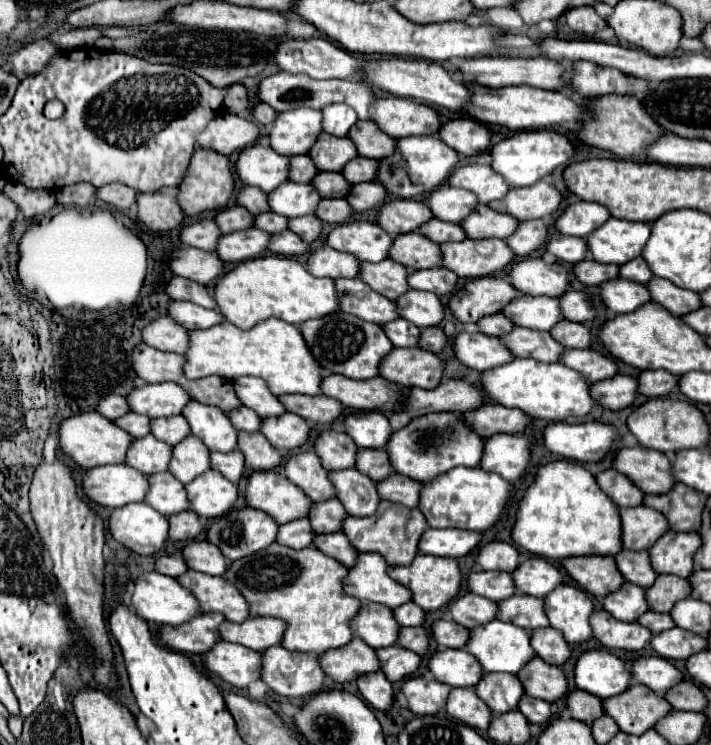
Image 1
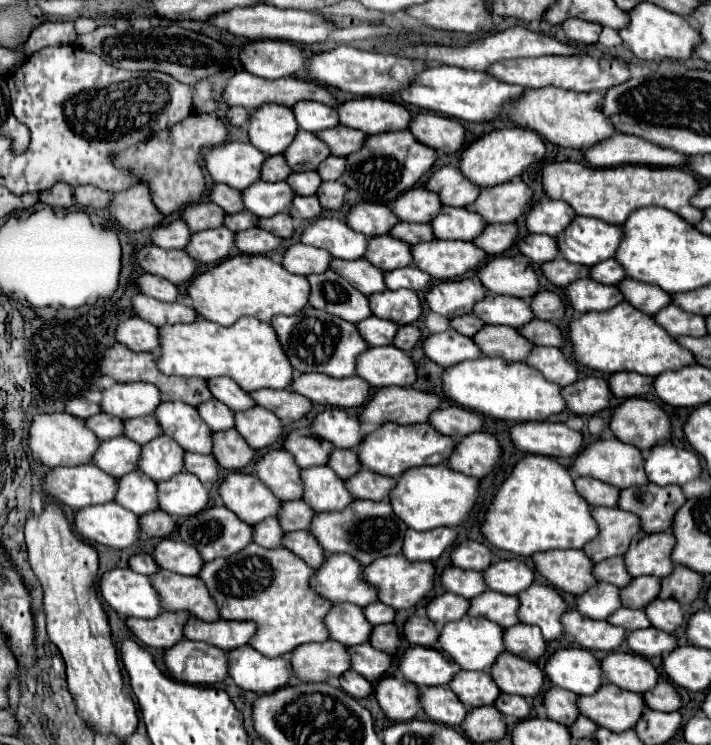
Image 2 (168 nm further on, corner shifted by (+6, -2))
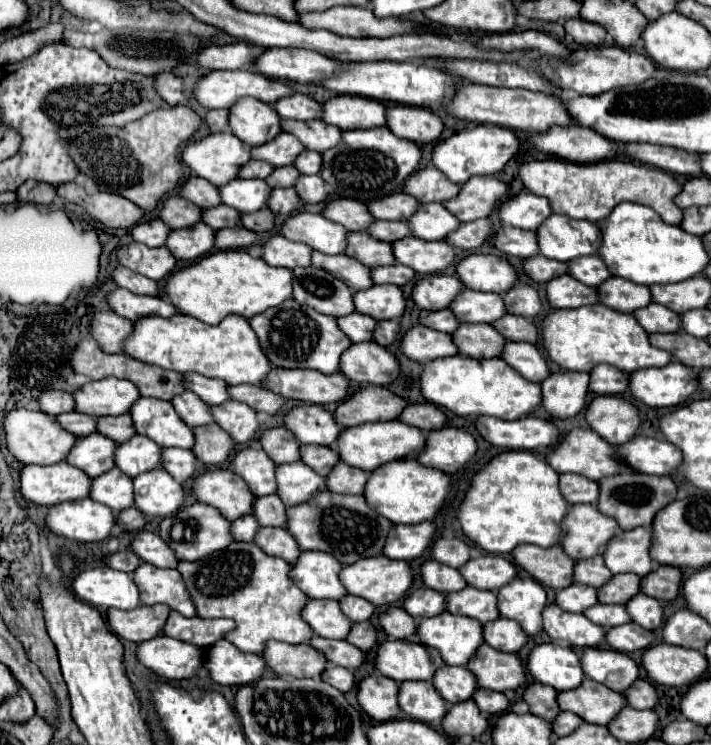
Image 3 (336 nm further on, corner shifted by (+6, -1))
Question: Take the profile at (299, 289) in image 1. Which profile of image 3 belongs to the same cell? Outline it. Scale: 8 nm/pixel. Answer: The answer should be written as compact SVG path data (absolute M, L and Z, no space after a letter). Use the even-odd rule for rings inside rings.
M215 251L195 265L173 273L165 291L179 313L201 319L209 325L219 325L227 315L255 317L269 307L277 307L293 297L293 275L289 269L267 265L263 259L251 257L247 251Z

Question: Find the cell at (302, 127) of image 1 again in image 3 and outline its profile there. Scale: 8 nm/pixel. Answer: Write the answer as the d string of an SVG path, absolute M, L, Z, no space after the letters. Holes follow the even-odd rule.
M241 99L237 107L229 109L229 125L245 145L259 147L273 141L281 129L281 117L275 107L261 103L259 99Z

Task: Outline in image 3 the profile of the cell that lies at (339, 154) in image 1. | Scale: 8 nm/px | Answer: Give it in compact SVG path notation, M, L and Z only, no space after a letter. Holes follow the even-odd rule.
M281 133L281 135L277 135L277 139L265 143L263 147L255 147L253 159L269 161L275 167L285 167L285 165L293 165L297 155L303 151L305 151L305 147L301 145L301 141L295 135Z

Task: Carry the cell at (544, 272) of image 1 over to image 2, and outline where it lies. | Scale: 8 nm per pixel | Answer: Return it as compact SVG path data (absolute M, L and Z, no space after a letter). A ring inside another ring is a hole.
M493 256L477 270L479 282L491 294L531 298L539 290L537 274L529 264L519 264L505 256Z

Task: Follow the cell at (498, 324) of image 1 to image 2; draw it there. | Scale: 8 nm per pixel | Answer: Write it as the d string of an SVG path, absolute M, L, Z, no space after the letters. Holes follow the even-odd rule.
M471 314L471 316L457 316L457 318L449 320L449 326L455 332L461 332L463 336L473 336L477 330L483 328L483 322Z

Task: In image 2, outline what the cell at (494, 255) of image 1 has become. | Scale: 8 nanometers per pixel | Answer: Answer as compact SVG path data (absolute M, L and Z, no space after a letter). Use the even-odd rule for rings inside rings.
M431 240L411 246L413 264L437 280L453 280L469 270L477 270L487 254L473 242Z

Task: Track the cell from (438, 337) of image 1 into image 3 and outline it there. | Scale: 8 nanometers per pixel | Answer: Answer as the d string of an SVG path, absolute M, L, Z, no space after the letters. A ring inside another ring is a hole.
M379 321L377 331L375 331L375 343L389 347L391 343L397 341L399 335L399 323L397 321Z

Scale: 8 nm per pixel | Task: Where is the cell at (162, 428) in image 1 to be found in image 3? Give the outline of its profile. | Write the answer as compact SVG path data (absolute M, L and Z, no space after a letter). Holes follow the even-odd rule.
M129 413L117 415L117 417L99 417L97 431L103 433L105 437L117 441L117 443L125 443L133 435L137 435L137 431L133 427L133 419Z

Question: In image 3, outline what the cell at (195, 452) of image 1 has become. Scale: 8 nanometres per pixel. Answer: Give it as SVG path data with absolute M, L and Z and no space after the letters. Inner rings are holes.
M145 435L133 437L129 443L117 447L117 467L129 477L137 477L145 471L161 467L163 447Z

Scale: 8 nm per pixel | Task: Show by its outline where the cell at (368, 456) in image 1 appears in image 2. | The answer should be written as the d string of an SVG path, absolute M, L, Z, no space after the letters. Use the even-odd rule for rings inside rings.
M335 448L329 454L329 466L339 474L339 478L345 480L345 476L353 476L357 470L361 470L361 462L357 460L355 450L339 450Z

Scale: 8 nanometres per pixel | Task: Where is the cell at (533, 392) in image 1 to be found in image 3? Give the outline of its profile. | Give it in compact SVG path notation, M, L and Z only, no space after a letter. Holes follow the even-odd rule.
M453 355L445 359L435 359L421 375L423 397L455 415L491 415L499 419L523 419L533 413L535 407L543 403L541 385L527 381L503 359L473 359L469 355Z

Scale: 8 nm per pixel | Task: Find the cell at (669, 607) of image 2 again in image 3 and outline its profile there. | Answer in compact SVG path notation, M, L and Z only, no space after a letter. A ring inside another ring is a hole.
M645 593L635 595L625 607L627 607L633 623L637 623L645 629L659 629L665 623L665 613L663 613L661 601L649 597Z

